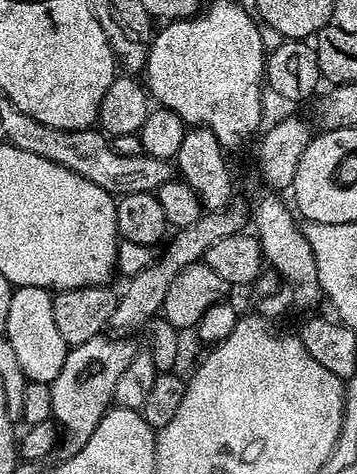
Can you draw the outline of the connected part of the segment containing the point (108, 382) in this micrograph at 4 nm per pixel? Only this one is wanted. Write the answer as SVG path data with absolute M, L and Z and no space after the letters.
M106 337L84 340L84 344L69 347L64 368L60 368L60 376L49 382L52 392L50 412L60 431L62 458L71 458L76 452L80 452L80 448L84 448L84 444L88 444L92 432L96 432L96 424L100 424L106 411L111 409L120 372L124 372L124 368L128 368L128 364L132 364L134 359L136 347L126 339L129 337Z

